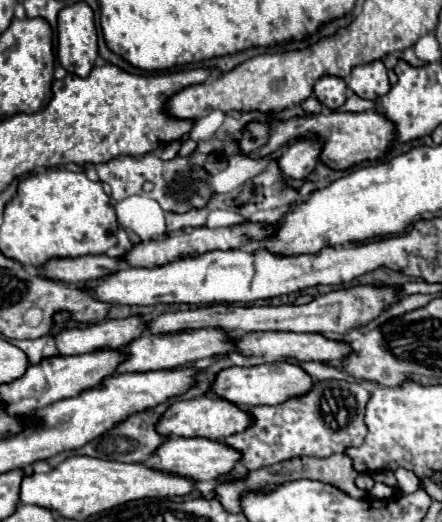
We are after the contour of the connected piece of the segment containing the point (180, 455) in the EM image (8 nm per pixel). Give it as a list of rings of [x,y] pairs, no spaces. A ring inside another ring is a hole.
[[[172,436],[170,440],[166,440],[158,452],[158,462],[154,464],[154,468],[158,470],[166,470],[166,472],[174,472],[180,476],[188,476],[194,480],[212,480],[212,478],[220,478],[220,476],[228,476],[234,466],[240,462],[242,452],[220,442],[220,440],[208,440],[208,438],[182,438],[182,436]]]

